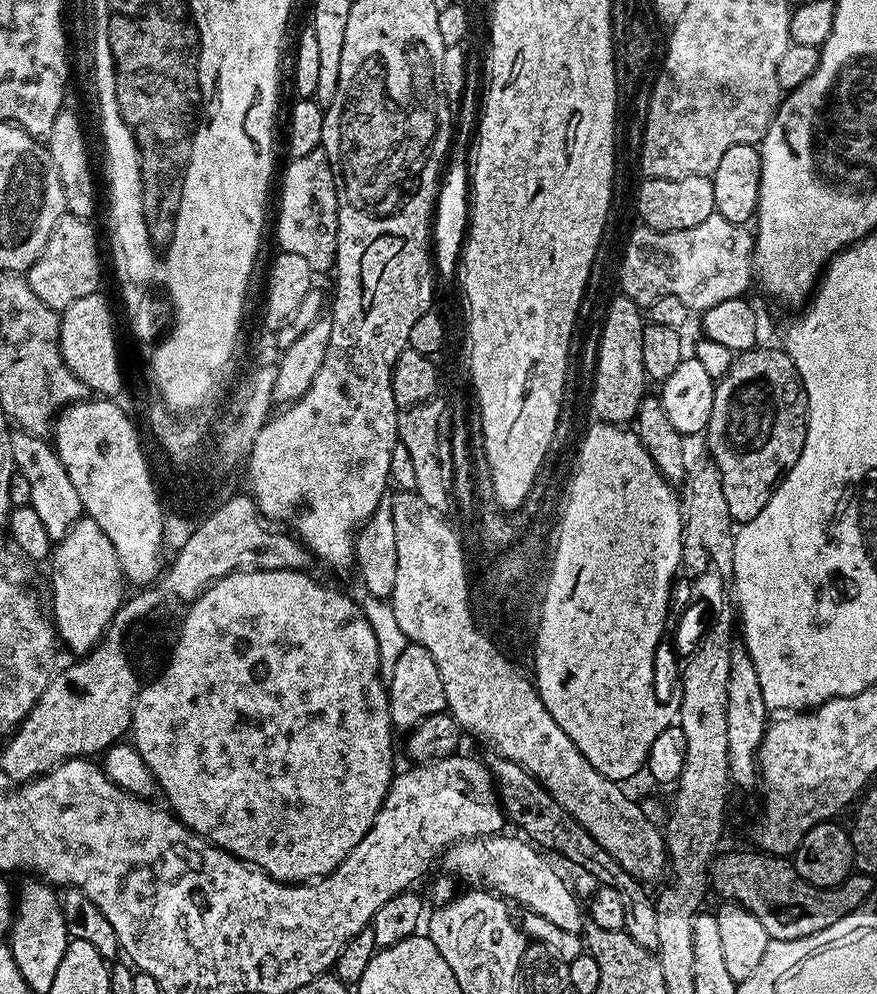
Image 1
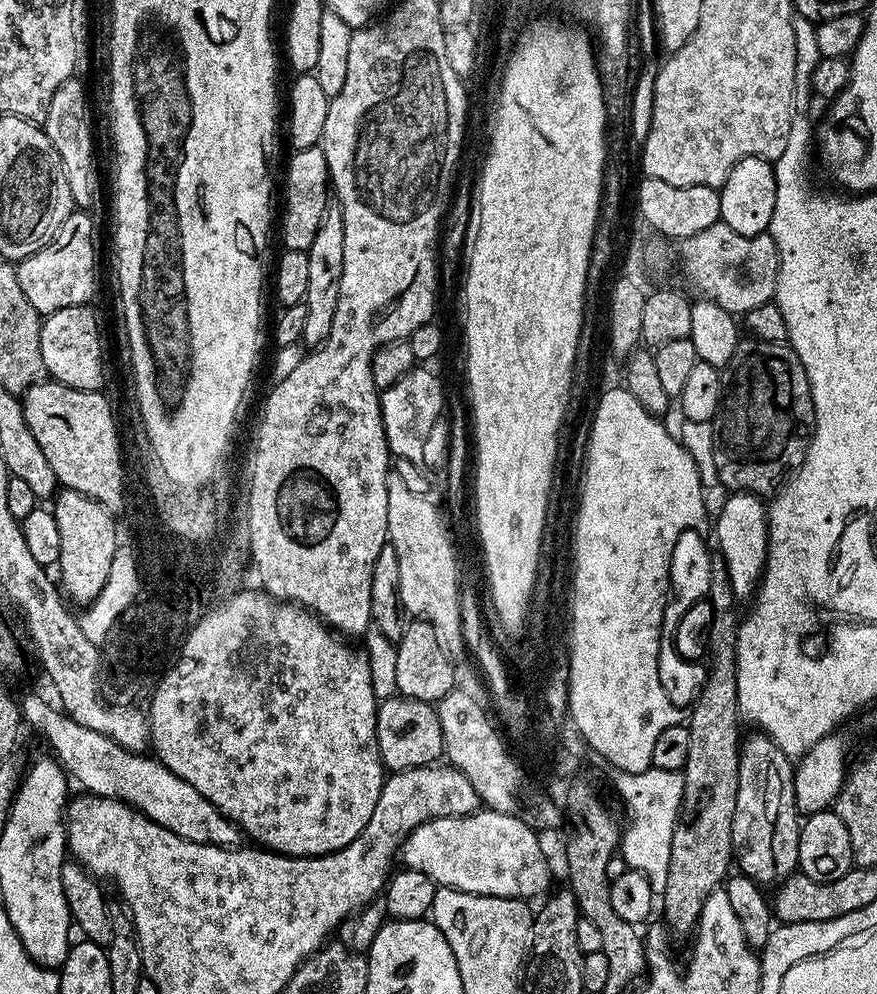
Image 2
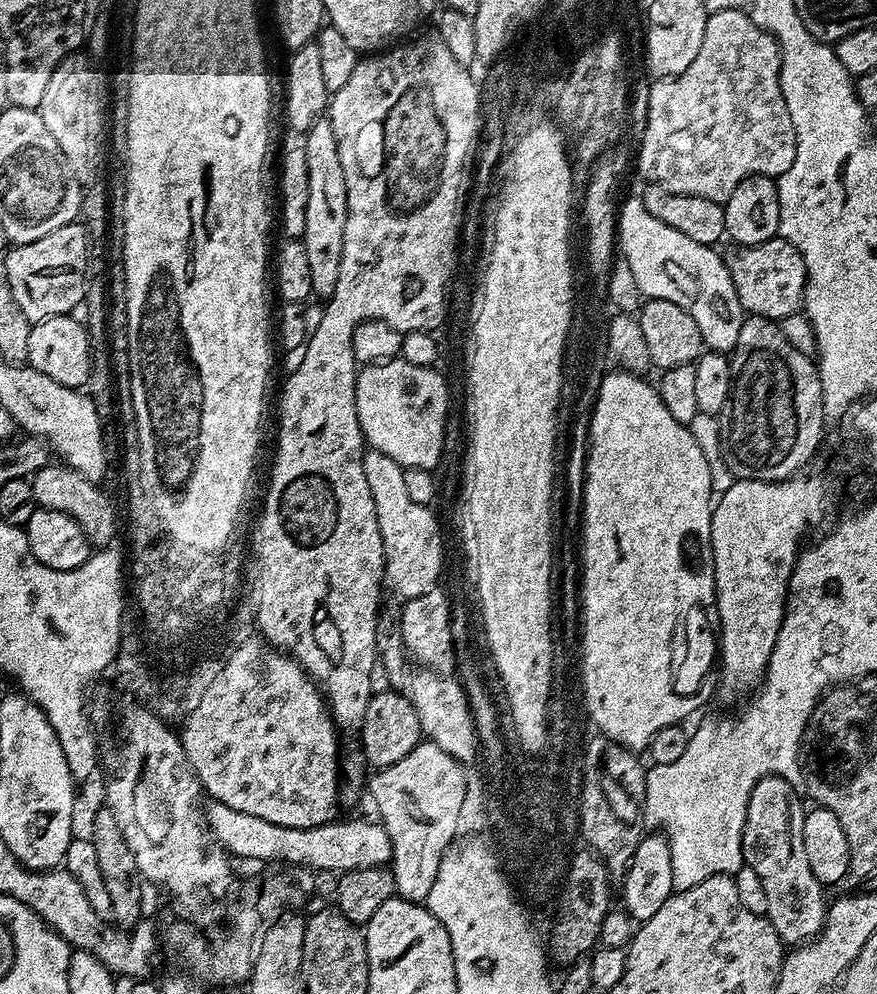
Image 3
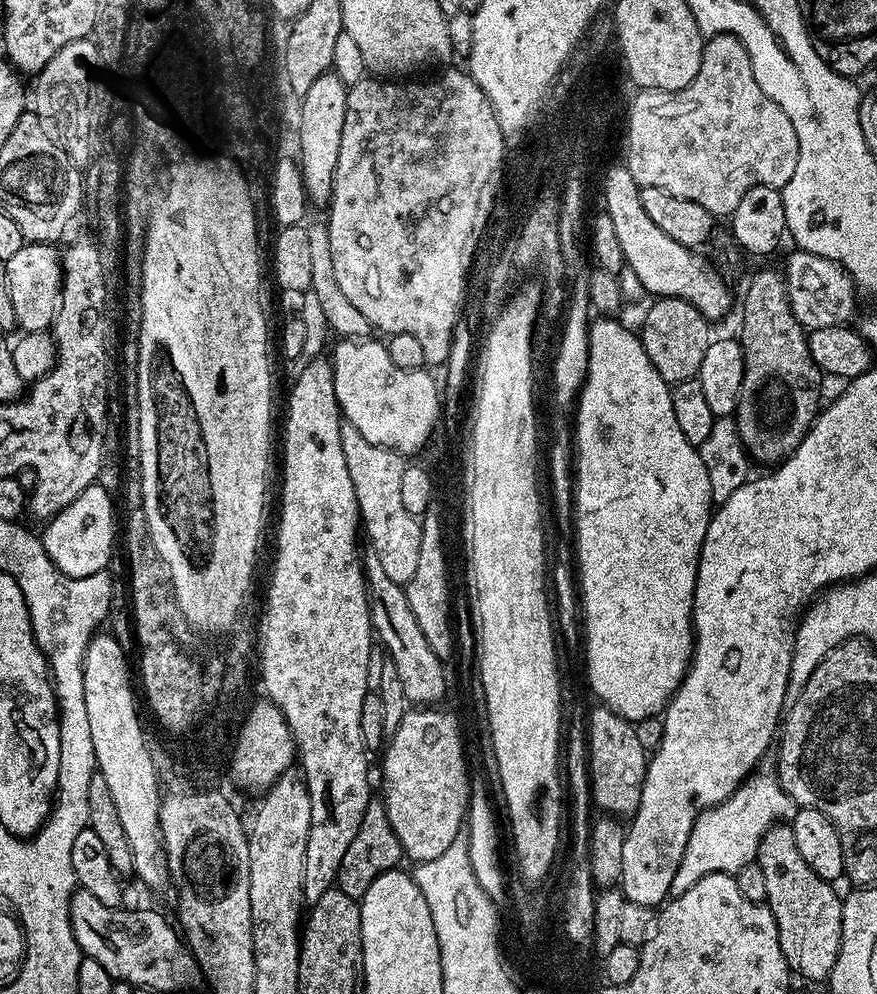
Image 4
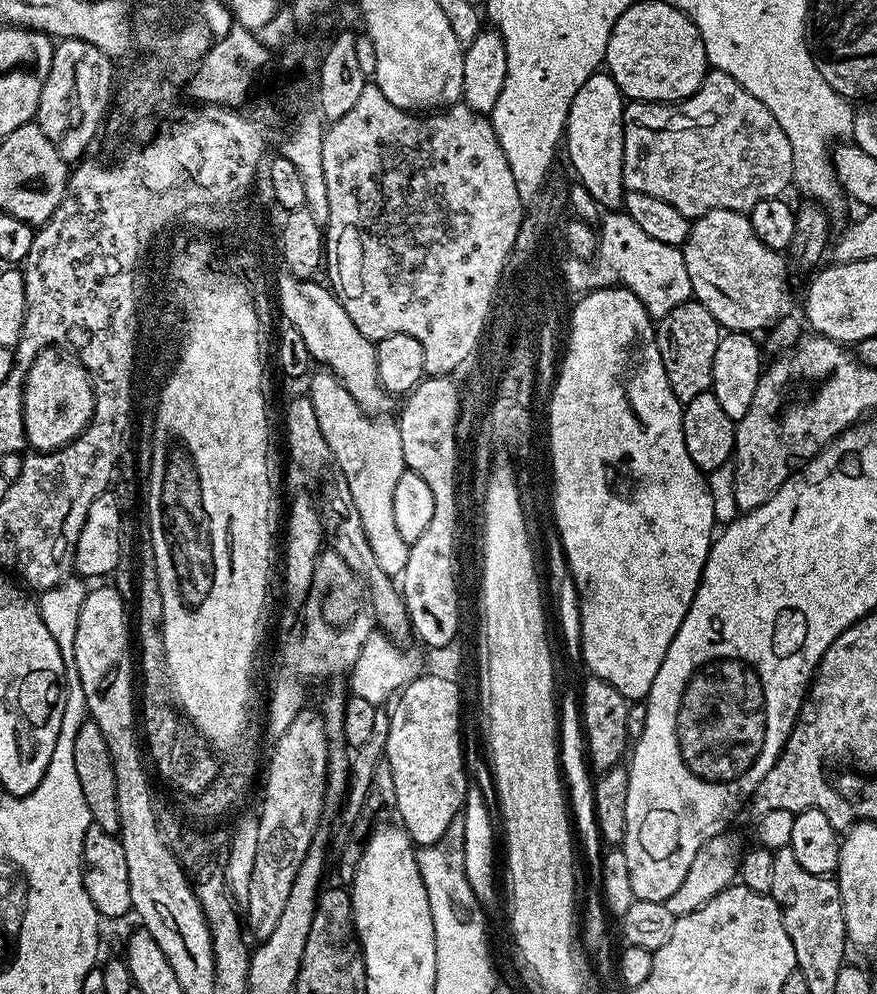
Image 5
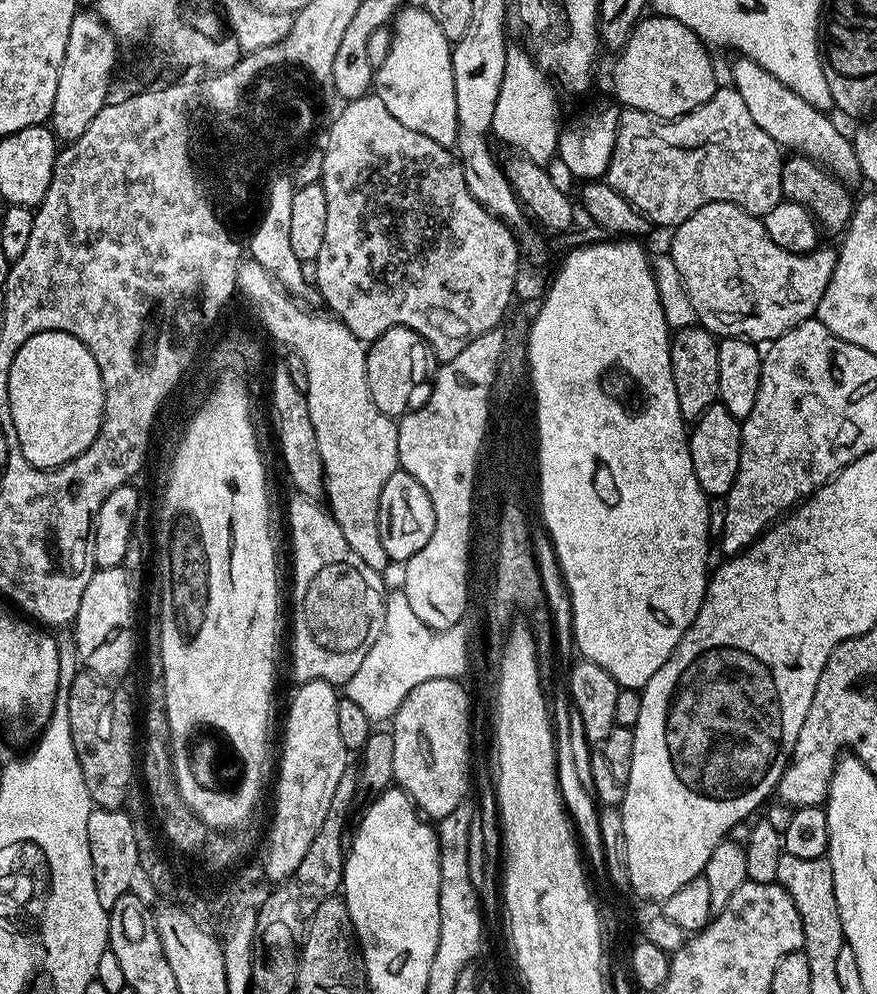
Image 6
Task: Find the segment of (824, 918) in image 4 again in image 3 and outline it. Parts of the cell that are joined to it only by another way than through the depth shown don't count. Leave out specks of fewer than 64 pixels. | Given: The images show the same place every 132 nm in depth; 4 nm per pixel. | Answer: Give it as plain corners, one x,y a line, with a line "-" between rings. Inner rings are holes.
763,776
754,786
750,794
750,802
746,810
746,822
742,834
742,850
744,863
754,874
758,874
762,887
766,893
766,915
778,938
785,945
800,944
803,940
811,941
819,937
820,929
824,927
826,915
826,899
824,900
825,885
814,878
814,870
806,862
806,846
802,846
802,826
804,825
805,805
800,805
794,789
788,785
789,781
783,776

